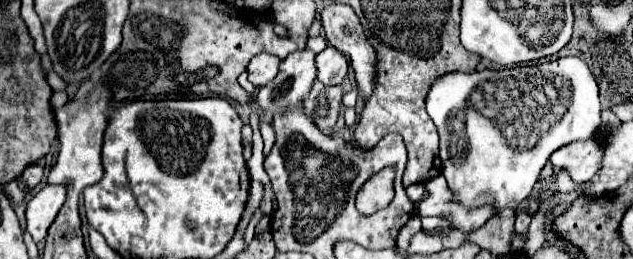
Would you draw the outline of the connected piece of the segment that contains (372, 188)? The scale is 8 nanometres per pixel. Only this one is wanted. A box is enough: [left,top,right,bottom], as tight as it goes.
[355,168,394,216]

